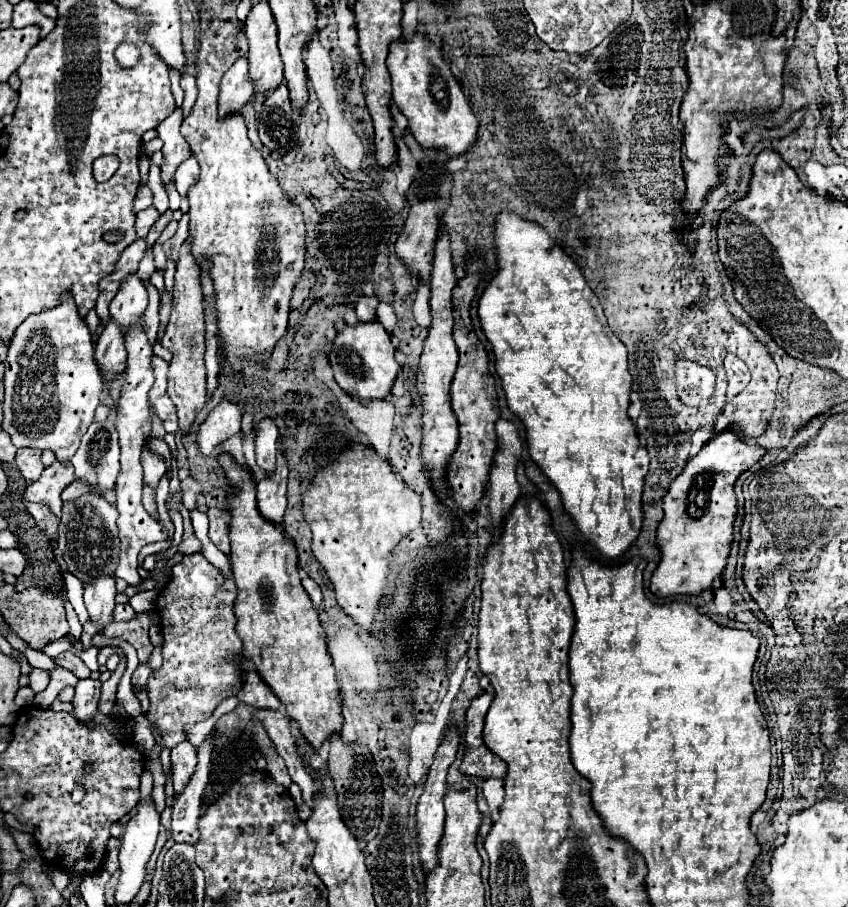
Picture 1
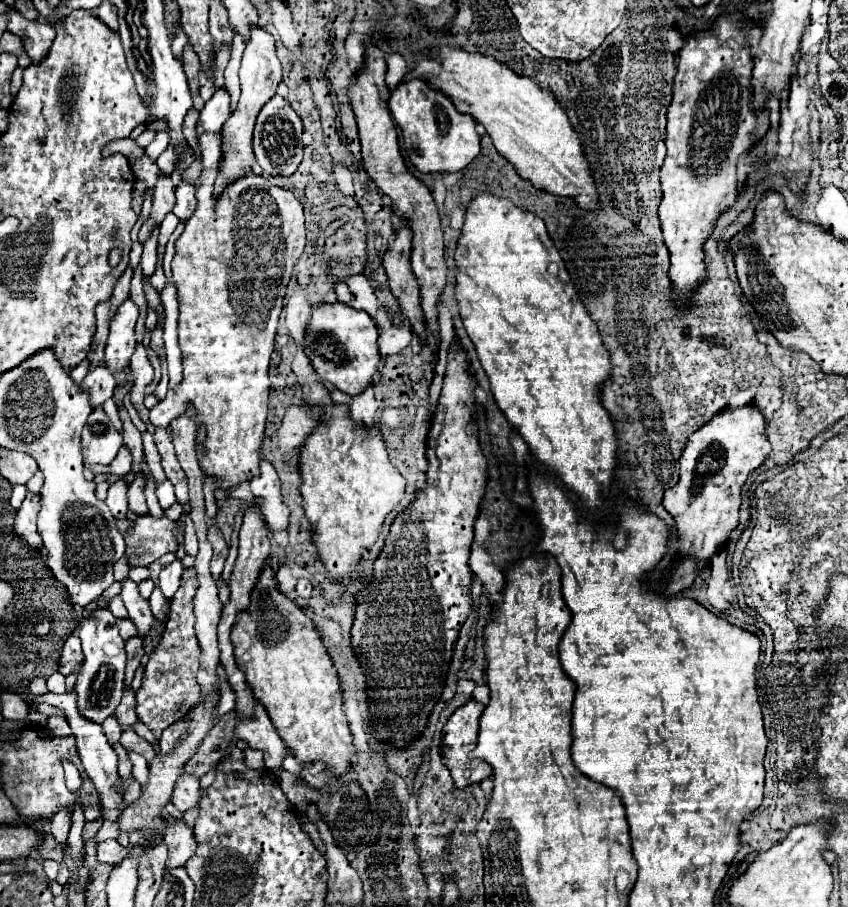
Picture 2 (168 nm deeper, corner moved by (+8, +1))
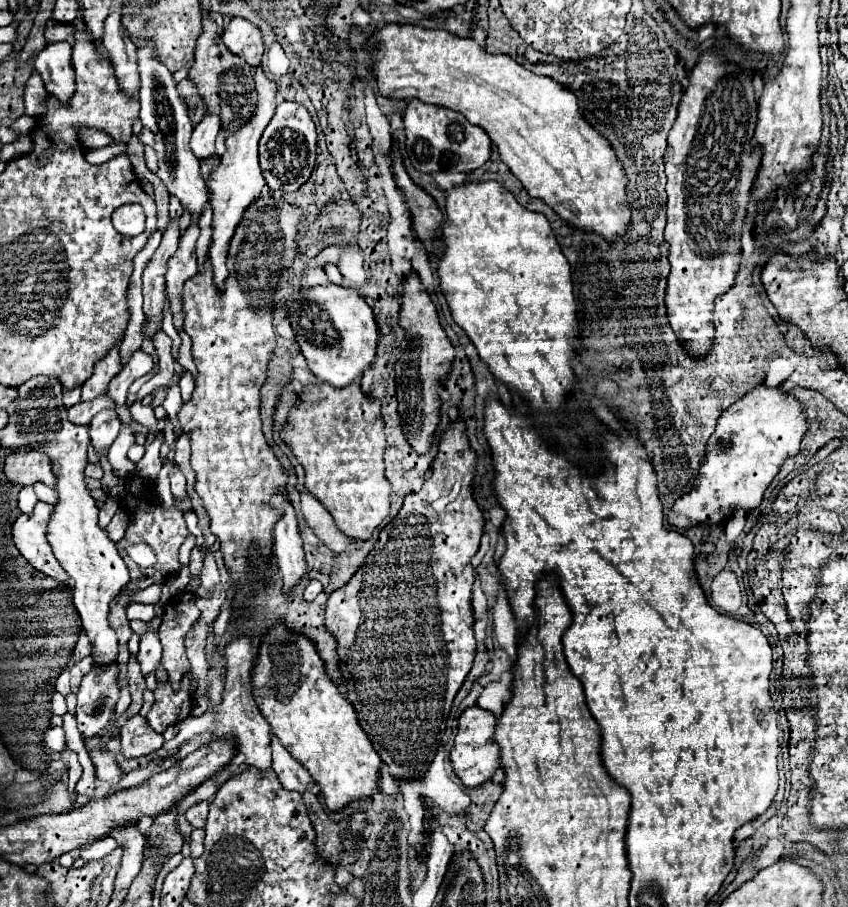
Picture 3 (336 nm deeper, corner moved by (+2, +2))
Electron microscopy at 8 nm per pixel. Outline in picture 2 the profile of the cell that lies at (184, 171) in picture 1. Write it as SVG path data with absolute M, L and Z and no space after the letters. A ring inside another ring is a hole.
M184 180L180 184L180 188L176 190L174 214L178 216L180 222L186 222L194 214L194 208L196 208L196 194L194 192L196 192L196 188Z

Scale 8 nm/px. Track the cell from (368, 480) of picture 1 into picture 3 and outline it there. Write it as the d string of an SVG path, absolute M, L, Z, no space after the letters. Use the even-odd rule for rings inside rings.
M360 383L336 389L332 385L314 385L306 389L306 395L298 399L288 415L288 425L280 433L282 441L292 449L296 459L306 471L306 489L328 509L334 517L336 527L352 539L370 539L374 529L390 513L392 485L384 475L384 419L380 413L380 401L370 399L362 393Z

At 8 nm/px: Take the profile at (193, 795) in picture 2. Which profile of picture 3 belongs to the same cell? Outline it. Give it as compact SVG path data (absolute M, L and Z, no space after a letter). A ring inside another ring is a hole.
M198 801L184 813L184 817L192 827L204 827L208 817L208 801Z

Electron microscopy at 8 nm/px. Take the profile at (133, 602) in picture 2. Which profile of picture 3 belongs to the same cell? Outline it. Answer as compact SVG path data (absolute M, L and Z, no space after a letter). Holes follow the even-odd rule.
M146 631L140 635L140 651L138 651L138 663L142 667L142 673L148 675L154 671L162 657L162 645L158 641L158 631Z

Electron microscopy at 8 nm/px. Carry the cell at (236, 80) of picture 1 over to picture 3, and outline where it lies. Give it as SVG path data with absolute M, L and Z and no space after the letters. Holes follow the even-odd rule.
M208 113L196 127L190 139L190 149L194 151L194 155L198 159L206 159L210 157L216 149L214 149L214 139L218 135L220 129L220 115L212 115Z

